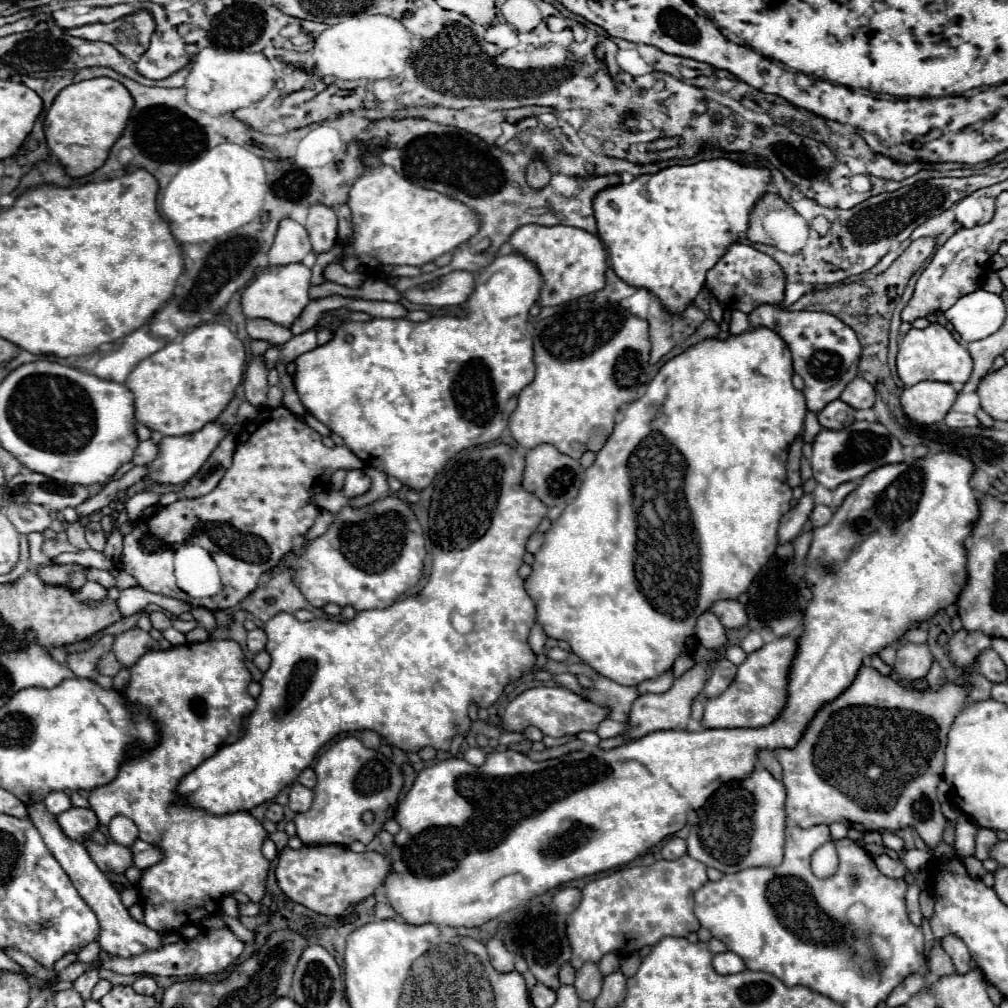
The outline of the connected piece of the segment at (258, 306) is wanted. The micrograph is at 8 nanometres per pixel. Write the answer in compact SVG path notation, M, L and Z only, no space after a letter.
M301 262L285 266L269 266L257 274L241 294L243 312L247 318L269 318L281 326L291 326L301 310L309 304L309 286L311 286L311 268Z

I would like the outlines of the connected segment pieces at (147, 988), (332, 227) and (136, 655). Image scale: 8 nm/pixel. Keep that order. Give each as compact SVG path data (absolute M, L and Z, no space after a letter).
M139 976L137 982L133 984L133 988L135 988L135 992L139 992L139 994L153 996L155 990L157 990L157 984L155 984L155 980L153 980L151 976Z
M311 204L305 228L309 232L311 246L313 246L315 254L327 252L327 250L331 250L335 246L335 240L337 240L337 216L335 216L335 210L331 206Z
M131 628L127 632L121 632L113 640L113 654L121 662L121 666L133 666L147 650L157 650L159 642L155 642L149 632L141 628Z

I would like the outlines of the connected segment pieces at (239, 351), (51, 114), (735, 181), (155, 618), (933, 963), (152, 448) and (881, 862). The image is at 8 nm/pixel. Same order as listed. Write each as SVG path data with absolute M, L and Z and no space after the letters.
M219 322L203 324L189 330L181 340L169 342L165 348L155 352L151 358L139 362L133 372L127 376L125 384L135 396L135 418L137 422L149 426L151 430L161 432L163 436L183 436L195 430L201 430L207 422L219 418L229 400L233 398L235 388L243 380L243 364L245 364L245 346L243 342Z
M91 78L71 84L51 104L43 128L49 150L59 158L71 176L87 176L107 160L107 154L123 132L133 108L129 90L113 78Z
M729 158L701 160L685 166L669 166L655 174L635 176L629 184L607 186L593 198L597 234L609 246L615 274L631 286L647 288L671 312L683 312L705 284L705 274L749 228L749 214L769 192L771 170L743 166Z
M157 610L157 612L151 612L149 616L151 616L153 628L157 628L157 630L167 630L167 628L171 628L171 618L169 618L165 612Z
M935 944L929 952L929 962L927 962L929 970L933 976L947 976L947 974L955 974L955 966L949 958L949 954L941 948L941 944Z
M145 440L137 446L135 450L135 456L133 456L133 462L137 466L143 466L143 464L151 464L157 456L157 444L153 440Z
M887 854L875 856L875 864L877 864L877 868L879 868L885 876L889 876L889 878L903 878L903 876L907 874L907 868L903 866L903 862L901 862L901 860L893 860L893 858L889 858Z

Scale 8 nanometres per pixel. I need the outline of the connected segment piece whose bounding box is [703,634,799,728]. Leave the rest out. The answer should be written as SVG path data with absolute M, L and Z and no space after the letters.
M787 634L767 642L763 648L747 654L739 664L737 678L717 698L705 700L705 728L761 728L773 724L787 704L787 686L793 658L797 654L799 636Z

